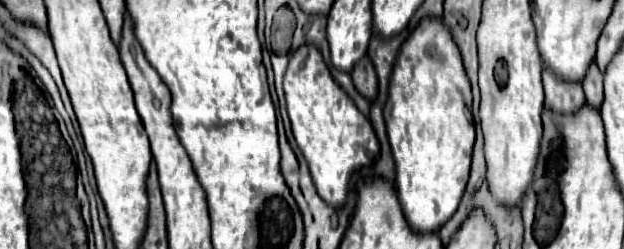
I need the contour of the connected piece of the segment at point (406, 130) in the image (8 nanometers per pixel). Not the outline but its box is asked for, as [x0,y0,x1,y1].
[384,17,474,233]

